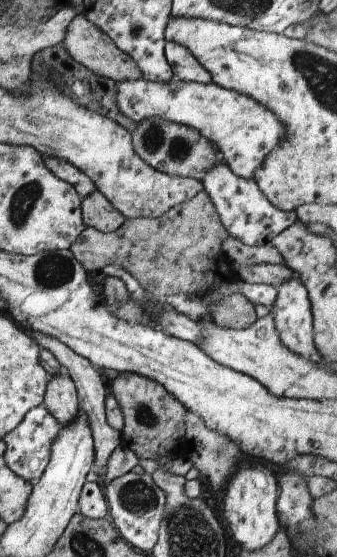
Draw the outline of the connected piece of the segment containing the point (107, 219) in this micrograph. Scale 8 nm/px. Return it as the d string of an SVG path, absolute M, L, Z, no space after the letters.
M97 189L80 202L82 219L87 228L97 229L102 233L117 230L126 218L113 208L113 205Z

